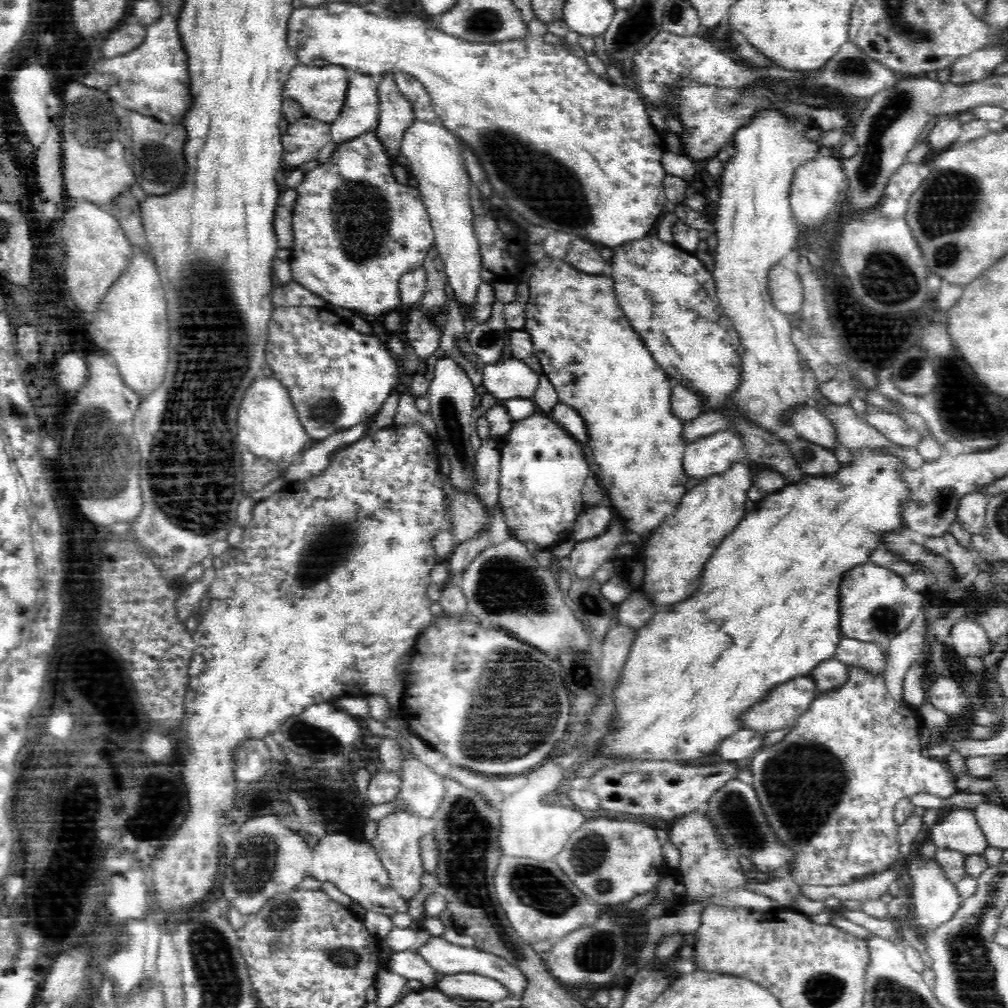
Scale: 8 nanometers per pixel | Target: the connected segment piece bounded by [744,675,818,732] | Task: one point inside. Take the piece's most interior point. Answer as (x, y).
(786, 704)

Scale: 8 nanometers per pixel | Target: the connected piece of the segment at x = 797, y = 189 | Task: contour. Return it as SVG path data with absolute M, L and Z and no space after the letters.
M820 154L810 160L805 160L794 169L791 180L790 198L791 210L795 218L801 222L815 225L821 222L833 210L840 191L847 188L847 180L843 164L840 160Z

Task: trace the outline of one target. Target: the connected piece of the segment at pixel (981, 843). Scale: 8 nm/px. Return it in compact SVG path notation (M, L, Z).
M954 807L948 816L930 828L930 838L937 847L960 849L968 854L983 854L990 846L974 812L968 809Z

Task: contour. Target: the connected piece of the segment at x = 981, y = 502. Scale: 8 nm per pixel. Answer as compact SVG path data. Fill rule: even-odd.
M971 492L965 495L958 505L957 526L970 536L978 536L985 527L989 496L984 492Z

